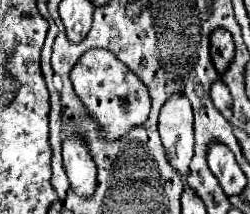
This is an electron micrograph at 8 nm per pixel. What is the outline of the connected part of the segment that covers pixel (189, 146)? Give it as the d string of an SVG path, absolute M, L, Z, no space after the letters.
M173 94L163 104L159 114L159 134L171 166L187 180L189 162L193 158L193 110L185 94Z

